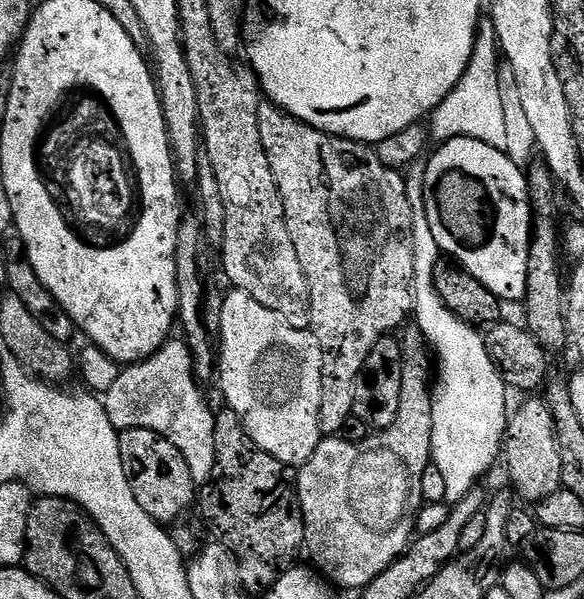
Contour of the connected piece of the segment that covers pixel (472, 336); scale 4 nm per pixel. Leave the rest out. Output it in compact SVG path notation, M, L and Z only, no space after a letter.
M413 166L407 172L406 182L414 225L414 323L434 348L435 362L436 359L440 362L440 375L438 371L438 382L435 384L432 400L432 463L446 481L446 500L455 501L466 497L466 493L470 493L472 488L481 482L480 478L495 465L496 458L501 458L502 448L505 446L504 435L508 432L509 392L506 390L504 378L486 349L484 335L469 323L463 323L454 313L450 313L450 309L446 309L446 305L438 297L438 291L434 289L432 274L434 265L438 265L442 258L442 252L438 241L434 241L434 232L430 230L430 221L424 208L424 167Z

